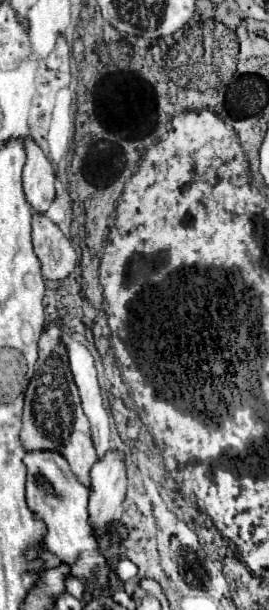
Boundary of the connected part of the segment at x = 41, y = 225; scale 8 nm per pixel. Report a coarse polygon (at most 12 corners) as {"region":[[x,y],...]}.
{"region":[[33,214],[33,248],[45,280],[67,278],[77,252],[43,214]]}

